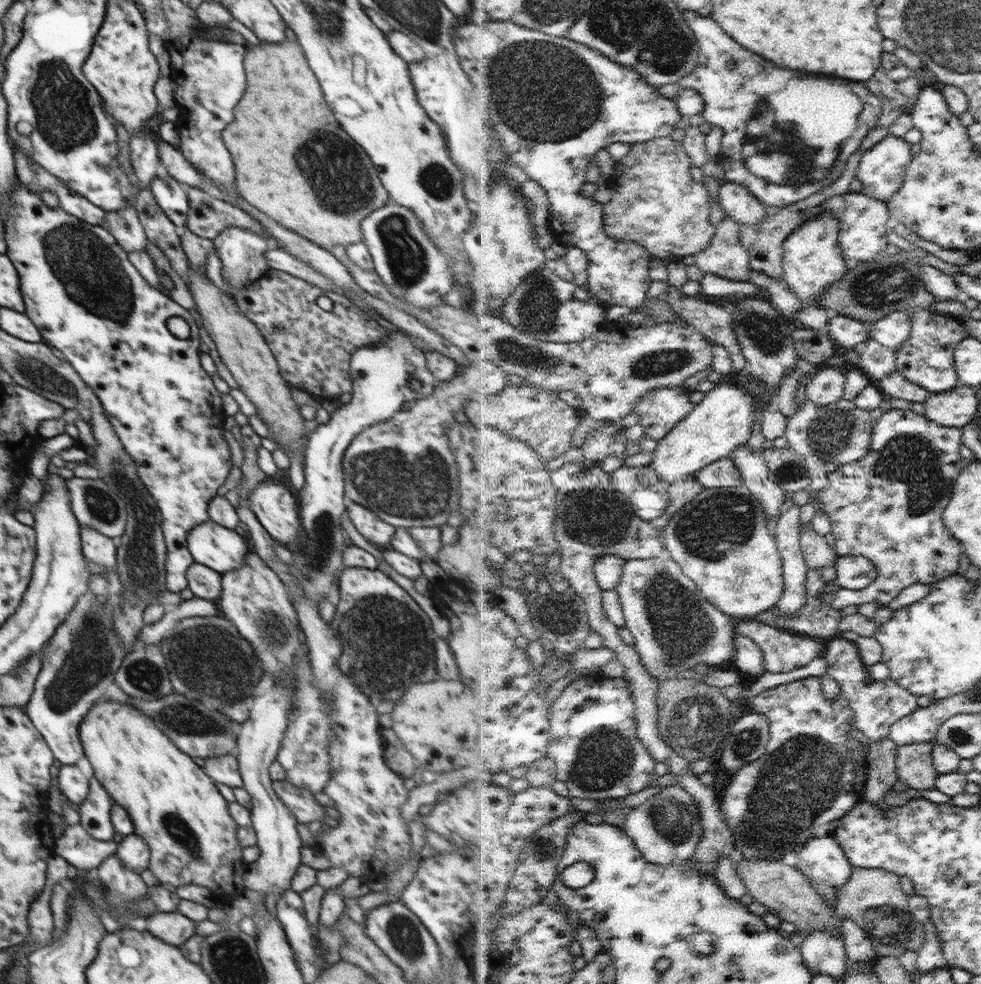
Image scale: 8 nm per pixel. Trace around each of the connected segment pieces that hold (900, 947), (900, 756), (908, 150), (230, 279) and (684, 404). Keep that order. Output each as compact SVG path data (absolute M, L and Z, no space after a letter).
M856 867L851 881L839 892L837 914L850 918L862 928L873 941L875 956L901 957L908 950L920 950L925 940L925 927L912 912L910 898L902 888L902 878L896 872L880 868Z
M931 742L899 745L896 755L898 778L921 791L934 789L939 774L932 757Z
M890 133L885 140L870 148L860 164L859 177L864 181L864 191L883 201L890 201L907 181L907 172L915 161L912 143Z
M228 227L212 240L222 262L222 278L235 291L252 286L271 266L265 257L267 240L240 227Z
M676 386L659 388L645 396L635 410L641 416L640 423L645 428L645 434L658 442L664 440L697 407L692 402L691 393L688 388Z

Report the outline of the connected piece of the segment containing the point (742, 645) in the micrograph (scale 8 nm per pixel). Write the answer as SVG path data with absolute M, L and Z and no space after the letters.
M736 632L736 645L738 652L735 654L735 665L740 671L761 677L765 672L768 672L765 661L764 649L754 641L754 639Z

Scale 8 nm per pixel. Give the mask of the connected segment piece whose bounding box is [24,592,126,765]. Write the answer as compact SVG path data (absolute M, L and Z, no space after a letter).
M92 593L82 595L68 619L44 647L43 665L38 673L34 693L25 711L32 724L40 731L53 757L63 765L76 765L85 757L79 737L79 726L90 707L115 682L115 674L125 657L120 636L116 635L112 608L100 603Z

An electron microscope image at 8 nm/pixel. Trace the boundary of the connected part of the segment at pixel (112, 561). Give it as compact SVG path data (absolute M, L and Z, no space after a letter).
M81 526L80 536L81 549L86 559L106 568L117 565L117 539L108 538L88 526Z

